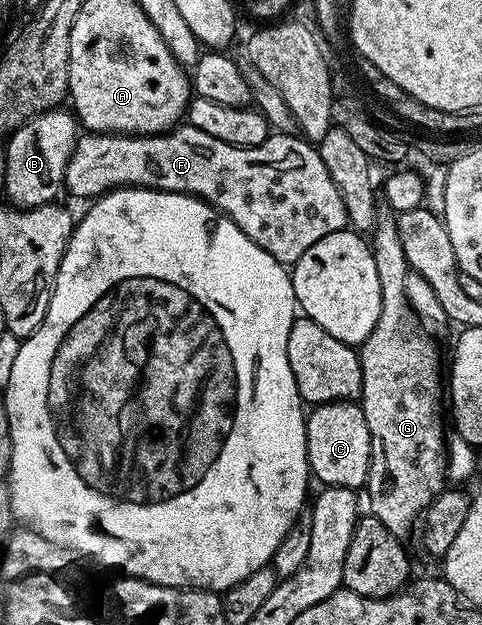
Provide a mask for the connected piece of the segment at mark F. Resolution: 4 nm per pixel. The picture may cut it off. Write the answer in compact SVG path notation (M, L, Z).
M180 124L161 134L83 132L76 137L75 147L69 156L69 164L65 168L63 185L66 193L71 193L75 198L87 198L86 200L97 199L108 190L118 190L120 186L144 186L146 190L168 190L178 194L194 194L195 197L203 199L216 210L226 214L233 220L233 224L237 224L237 228L241 228L241 232L245 232L245 236L249 236L249 240L253 240L253 244L265 248L265 252L269 252L269 256L273 256L278 262L284 264L294 264L301 256L305 256L305 252L309 252L309 248L313 248L313 244L317 244L317 240L338 230L346 230L349 226L345 212L345 200L341 200L341 192L337 188L337 184L333 184L333 176L329 176L329 168L325 168L325 160L321 160L318 149L312 143L294 134L272 133L264 142L256 146L234 146L233 144L225 144L225 140L217 140L217 136L209 136L209 132L201 132L201 128L190 124Z

